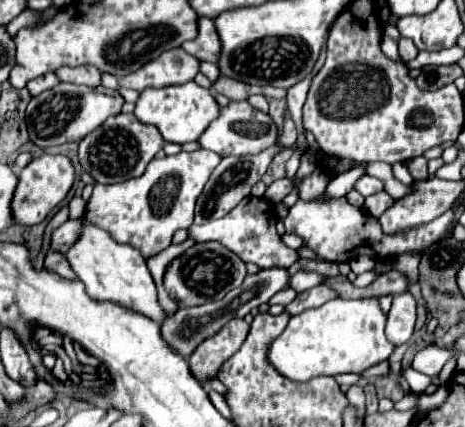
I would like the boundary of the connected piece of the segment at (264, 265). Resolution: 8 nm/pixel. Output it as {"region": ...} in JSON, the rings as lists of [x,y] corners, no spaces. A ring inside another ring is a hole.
{"region":[[[247,197],[243,199],[231,213],[227,213],[225,217],[217,219],[217,221],[209,221],[205,225],[193,225],[189,229],[189,233],[195,237],[195,241],[219,241],[223,243],[229,251],[233,251],[237,257],[241,257],[241,261],[245,263],[255,263],[259,265],[261,269],[271,269],[271,267],[283,267],[283,269],[289,269],[297,259],[299,259],[299,253],[289,249],[279,233],[275,231],[275,213],[273,213],[273,205],[263,197]],[[259,205],[263,205],[263,211],[259,209]]]}

